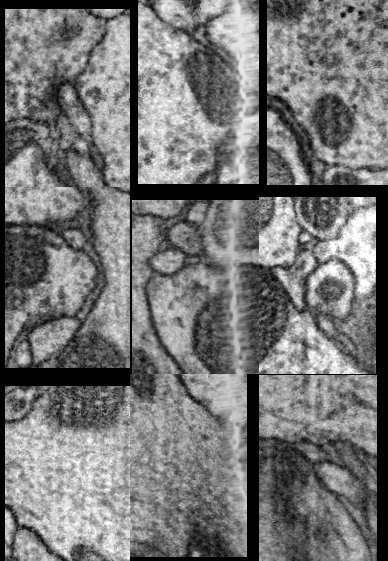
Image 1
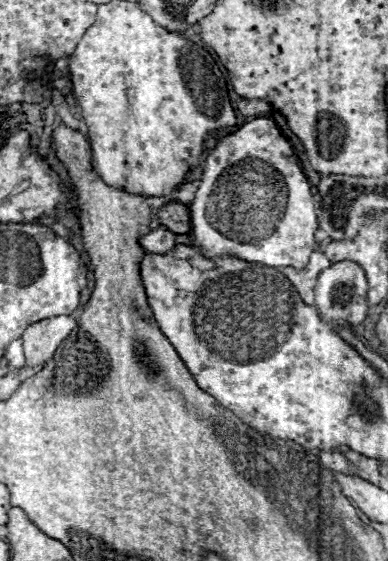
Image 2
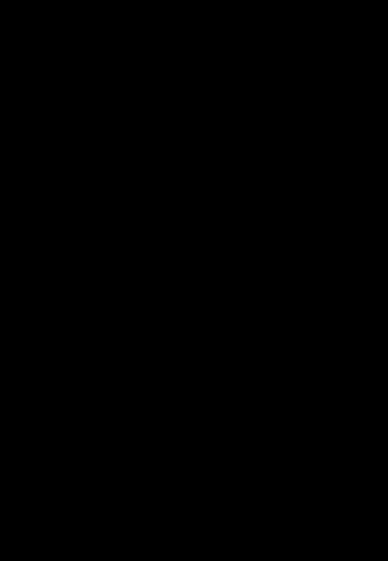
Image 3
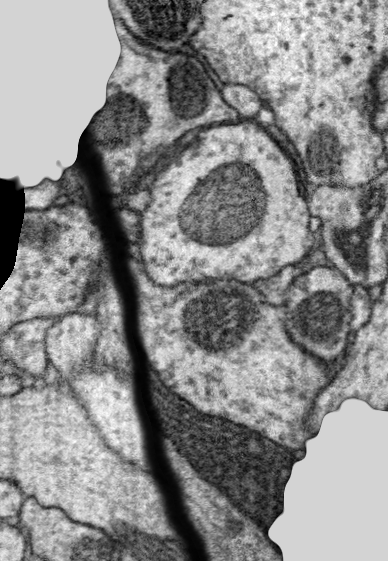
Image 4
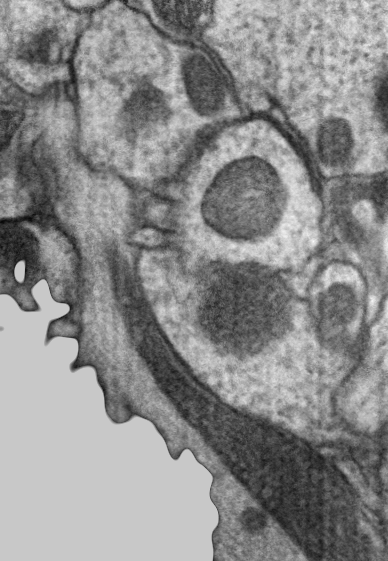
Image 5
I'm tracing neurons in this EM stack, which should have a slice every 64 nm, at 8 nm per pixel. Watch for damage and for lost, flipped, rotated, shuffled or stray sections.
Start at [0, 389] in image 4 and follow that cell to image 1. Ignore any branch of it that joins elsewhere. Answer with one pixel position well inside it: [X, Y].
[15, 406]

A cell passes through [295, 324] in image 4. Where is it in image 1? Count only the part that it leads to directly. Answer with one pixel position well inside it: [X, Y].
[330, 288]

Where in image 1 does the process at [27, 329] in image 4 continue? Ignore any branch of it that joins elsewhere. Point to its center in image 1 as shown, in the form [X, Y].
[24, 360]

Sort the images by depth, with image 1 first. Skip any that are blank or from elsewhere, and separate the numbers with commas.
1, 2, 5, 4

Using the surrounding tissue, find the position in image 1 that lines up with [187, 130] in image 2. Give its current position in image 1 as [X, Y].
[197, 134]

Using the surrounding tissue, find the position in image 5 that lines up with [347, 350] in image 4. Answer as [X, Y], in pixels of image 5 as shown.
[360, 345]

